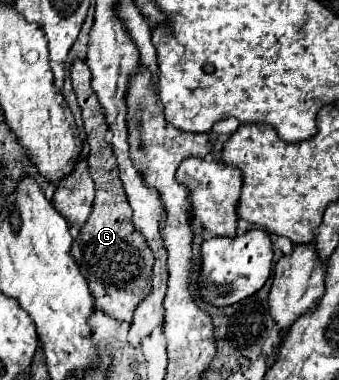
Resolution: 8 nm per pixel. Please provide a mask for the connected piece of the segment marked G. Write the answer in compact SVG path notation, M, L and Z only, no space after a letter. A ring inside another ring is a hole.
M75 60L71 64L71 84L77 94L77 102L83 110L83 124L85 124L85 134L89 142L87 166L95 182L95 200L93 200L93 210L85 226L79 230L79 236L73 240L71 254L81 274L87 278L89 290L95 298L95 308L103 310L115 320L131 322L135 306L151 290L151 264L155 258L147 242L143 240L143 236L133 228L131 206L127 202L123 184L119 180L113 150L107 142L109 128L103 116L103 108L95 92L91 90L89 80L91 80L91 72L87 68L87 62Z

